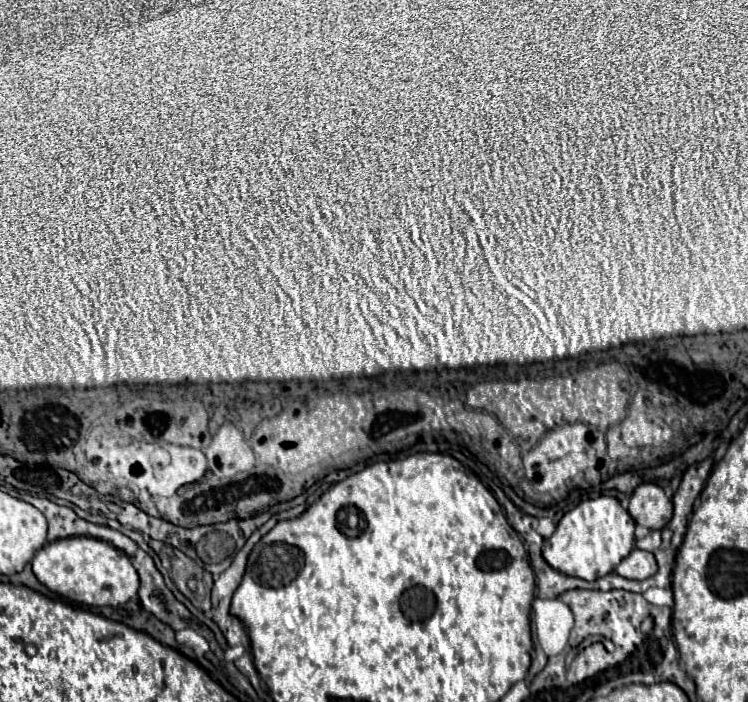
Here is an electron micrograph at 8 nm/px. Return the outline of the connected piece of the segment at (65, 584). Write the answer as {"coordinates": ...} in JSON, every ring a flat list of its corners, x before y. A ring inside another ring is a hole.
{"coordinates":[[71,536,45,544,33,558,33,574,51,592,87,606,119,606,139,590,139,574,113,544,91,536]]}

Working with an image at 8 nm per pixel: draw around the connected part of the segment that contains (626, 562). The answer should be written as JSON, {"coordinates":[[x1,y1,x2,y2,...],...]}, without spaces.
{"coordinates":[[633,548,629,552,629,556,623,558,621,564,615,568,615,572,619,576,629,578,629,580,645,580,645,578,653,576,655,570,657,570,655,556,651,552,639,550,639,548]]}

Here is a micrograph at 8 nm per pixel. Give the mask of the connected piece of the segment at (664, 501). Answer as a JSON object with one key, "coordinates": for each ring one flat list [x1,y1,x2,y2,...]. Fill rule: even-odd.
{"coordinates":[[657,484,637,486,629,500,629,506,631,518,649,530,663,530,673,514,671,498]]}

